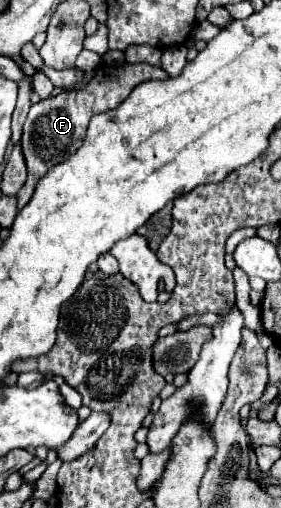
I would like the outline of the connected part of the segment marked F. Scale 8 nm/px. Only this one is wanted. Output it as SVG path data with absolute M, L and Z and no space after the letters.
M126 63L118 69L102 65L84 89L60 93L58 97L34 103L30 107L28 119L24 123L24 133L22 133L22 139L20 139L22 155L24 155L24 161L26 161L26 167L28 167L28 179L22 185L22 189L16 193L18 211L30 201L38 179L44 177L54 165L66 161L72 153L78 151L78 147L84 141L86 127L88 127L90 119L96 113L106 113L110 109L116 109L130 95L130 91L136 85L144 83L144 81L150 81L150 79L168 79L168 75L160 67L152 67L152 65L146 65L146 63L136 63L136 65Z

